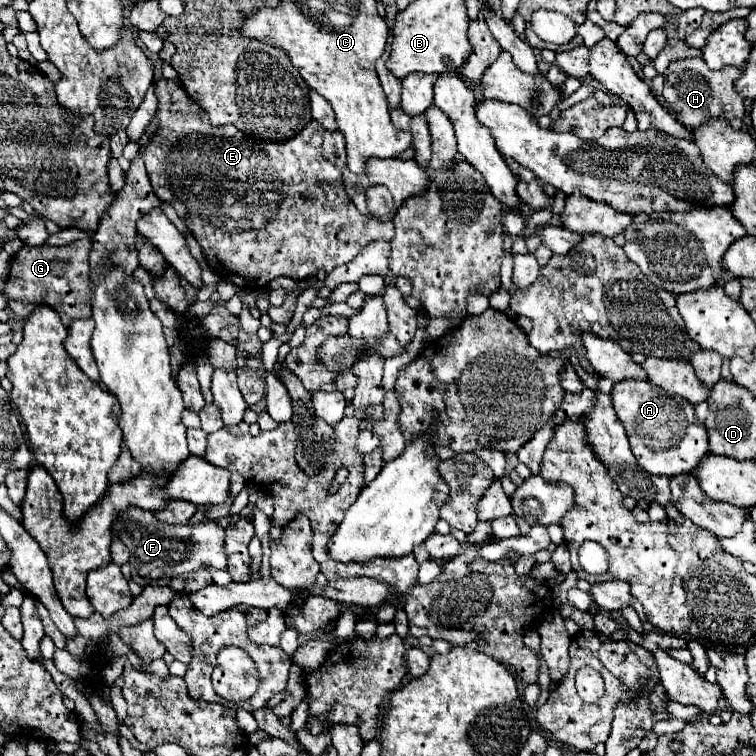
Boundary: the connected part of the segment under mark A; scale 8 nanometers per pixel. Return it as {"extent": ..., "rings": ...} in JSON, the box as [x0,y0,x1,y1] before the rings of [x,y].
{"extent":[611,379,711,477],"rings":[[[625,379],[615,383],[611,399],[619,421],[627,429],[631,451],[647,473],[667,477],[693,473],[699,461],[711,453],[705,425],[695,417],[693,405],[683,401],[683,397],[671,397],[667,391],[651,387],[649,381]]]}

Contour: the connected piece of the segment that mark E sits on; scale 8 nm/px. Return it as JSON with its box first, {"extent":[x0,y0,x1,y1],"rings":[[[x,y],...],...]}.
{"extent":[143,81,395,291],"rings":[[[157,81],[155,95],[159,101],[155,111],[157,129],[143,151],[153,191],[173,205],[221,279],[247,291],[259,291],[281,275],[303,281],[317,271],[331,273],[337,265],[353,261],[367,243],[377,239],[391,241],[395,233],[393,223],[361,215],[345,193],[341,169],[347,157],[345,139],[339,131],[325,131],[319,121],[311,121],[293,139],[269,143],[243,135],[233,125],[213,127],[207,113],[175,81]]]}

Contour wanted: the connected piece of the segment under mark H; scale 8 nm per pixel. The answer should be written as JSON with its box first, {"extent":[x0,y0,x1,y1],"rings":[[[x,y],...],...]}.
{"extent":[665,57,745,129],"rings":[[[703,57],[675,61],[665,71],[665,83],[669,85],[667,87],[669,93],[665,93],[667,95],[665,103],[671,109],[671,113],[675,115],[675,119],[679,119],[687,127],[697,129],[709,117],[723,117],[725,115],[725,119],[735,129],[739,129],[743,125],[745,105],[743,105],[743,97],[735,91],[735,81],[741,75],[743,75],[743,69],[739,69],[739,67],[723,67],[719,71],[711,71],[707,67],[707,63],[703,61]]]}

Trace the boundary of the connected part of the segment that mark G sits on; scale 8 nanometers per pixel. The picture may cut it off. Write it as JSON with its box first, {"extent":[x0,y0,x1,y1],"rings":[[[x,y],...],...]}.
{"extent":[5,239,91,325],"rings":[[[91,239],[75,241],[65,247],[23,247],[11,259],[11,271],[7,277],[5,293],[11,297],[9,307],[19,317],[29,317],[37,305],[47,305],[61,315],[61,321],[69,325],[75,319],[91,317],[91,301],[87,301],[89,277],[89,251]]]}

